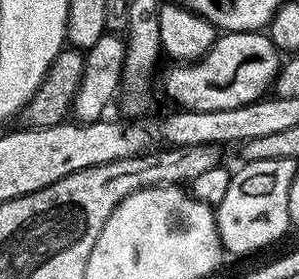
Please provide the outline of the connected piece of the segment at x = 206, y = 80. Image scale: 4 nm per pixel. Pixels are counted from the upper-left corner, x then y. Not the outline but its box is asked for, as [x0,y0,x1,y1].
[162,30,280,112]

